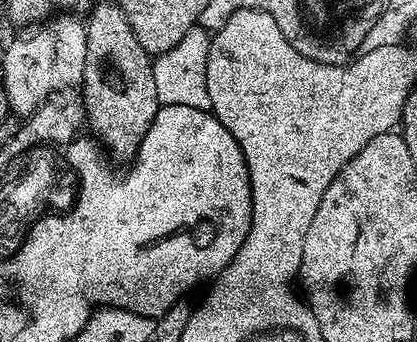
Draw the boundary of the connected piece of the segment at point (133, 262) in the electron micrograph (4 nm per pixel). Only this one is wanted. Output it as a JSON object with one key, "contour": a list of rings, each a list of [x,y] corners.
{"contour":[[[159,105],[156,116],[140,144],[138,153],[129,163],[129,166],[131,165],[130,171],[123,178],[117,178],[110,171],[104,170],[103,151],[96,148],[93,137],[85,137],[76,137],[65,151],[67,160],[74,165],[74,170],[78,173],[79,180],[82,181],[82,187],[78,190],[78,203],[75,204],[74,211],[64,215],[58,222],[59,232],[66,234],[66,258],[59,260],[53,273],[62,284],[66,284],[72,290],[70,298],[74,298],[74,296],[82,298],[82,312],[80,314],[93,314],[96,308],[113,308],[136,312],[157,320],[161,318],[164,312],[168,312],[168,308],[172,308],[172,304],[179,302],[185,295],[182,293],[189,286],[196,285],[200,278],[213,279],[227,269],[230,261],[234,259],[236,252],[248,236],[250,231],[250,172],[246,168],[242,149],[240,144],[236,144],[236,140],[228,132],[228,128],[224,128],[224,124],[220,124],[220,120],[215,118],[209,109],[197,110],[180,105]]]}

